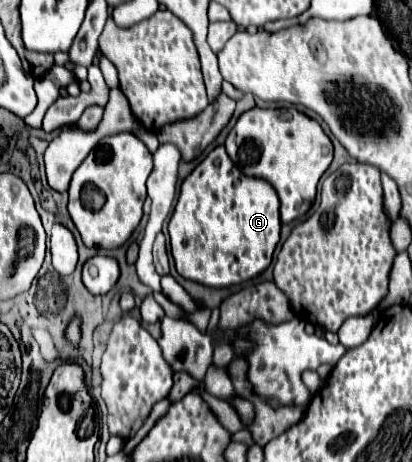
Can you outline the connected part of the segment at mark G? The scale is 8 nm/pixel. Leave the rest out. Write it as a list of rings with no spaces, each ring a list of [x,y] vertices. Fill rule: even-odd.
[[[215,147],[181,185],[177,205],[169,221],[171,255],[181,277],[207,287],[231,287],[257,277],[269,267],[279,243],[279,229],[279,197],[275,189],[263,179],[245,177],[231,163],[225,147]]]

